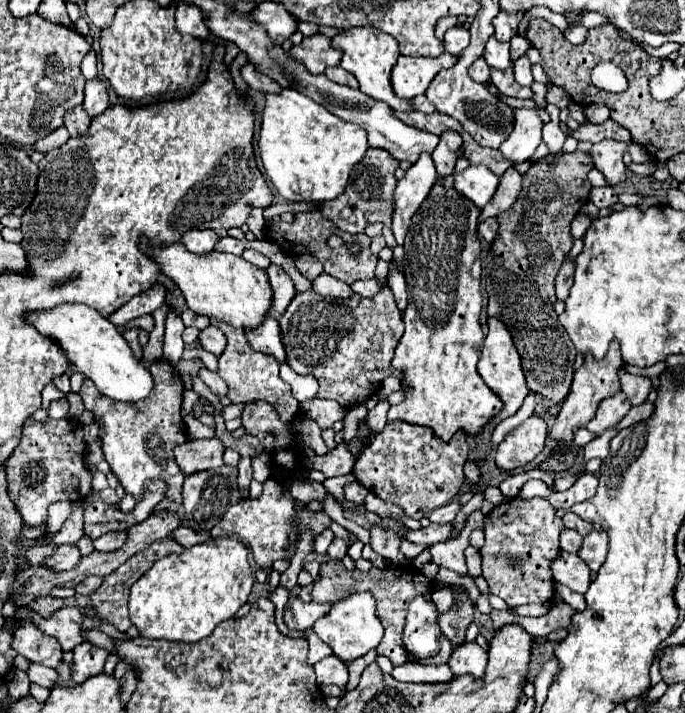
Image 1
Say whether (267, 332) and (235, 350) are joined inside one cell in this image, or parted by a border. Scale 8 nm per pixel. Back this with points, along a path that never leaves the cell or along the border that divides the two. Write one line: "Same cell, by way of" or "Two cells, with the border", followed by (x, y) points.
Two cells, with the border (245, 330), (246, 341), (249, 341), (250, 347), (255, 348), (255, 350), (258, 350), (259, 352), (264, 352), (273, 355), (279, 361), (279, 363)

